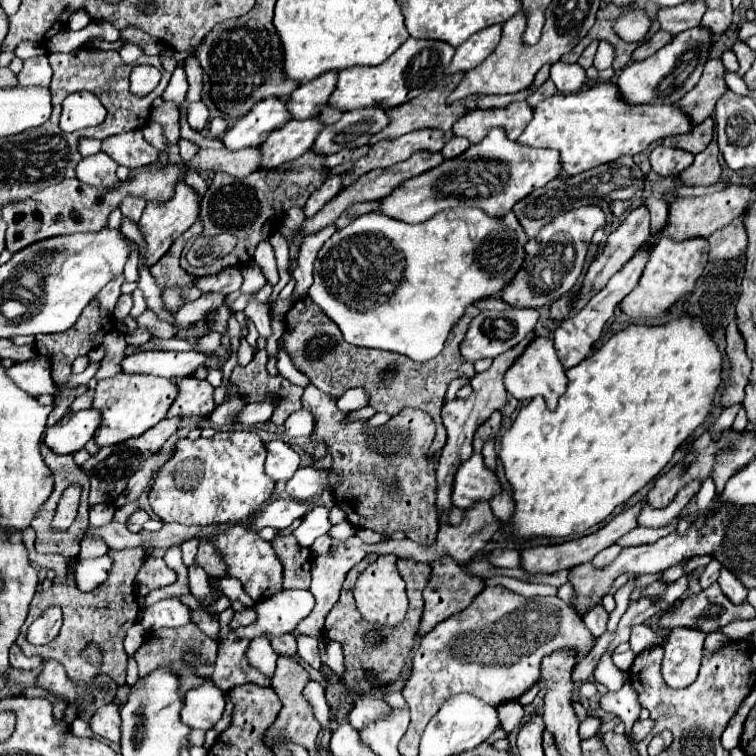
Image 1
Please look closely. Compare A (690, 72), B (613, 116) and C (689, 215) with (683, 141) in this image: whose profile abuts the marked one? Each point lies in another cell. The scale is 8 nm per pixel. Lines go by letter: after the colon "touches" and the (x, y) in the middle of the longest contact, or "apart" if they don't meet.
A: apart
B: touches (678, 134)
C: apart

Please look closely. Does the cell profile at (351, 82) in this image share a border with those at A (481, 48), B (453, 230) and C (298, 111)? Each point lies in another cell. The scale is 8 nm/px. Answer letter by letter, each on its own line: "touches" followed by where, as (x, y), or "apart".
A: touches (449, 62)
B: apart
C: touches (334, 87)

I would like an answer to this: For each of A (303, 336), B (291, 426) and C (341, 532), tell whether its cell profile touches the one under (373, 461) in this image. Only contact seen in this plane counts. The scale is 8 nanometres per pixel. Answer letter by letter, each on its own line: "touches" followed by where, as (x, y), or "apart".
A: touches (432, 420)
B: touches (313, 418)
C: touches (350, 523)

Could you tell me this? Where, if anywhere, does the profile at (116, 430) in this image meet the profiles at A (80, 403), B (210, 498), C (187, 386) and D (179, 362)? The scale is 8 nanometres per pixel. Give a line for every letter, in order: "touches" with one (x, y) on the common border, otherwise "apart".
A: touches (92, 399)
B: apart
C: touches (172, 401)
D: touches (146, 374)

